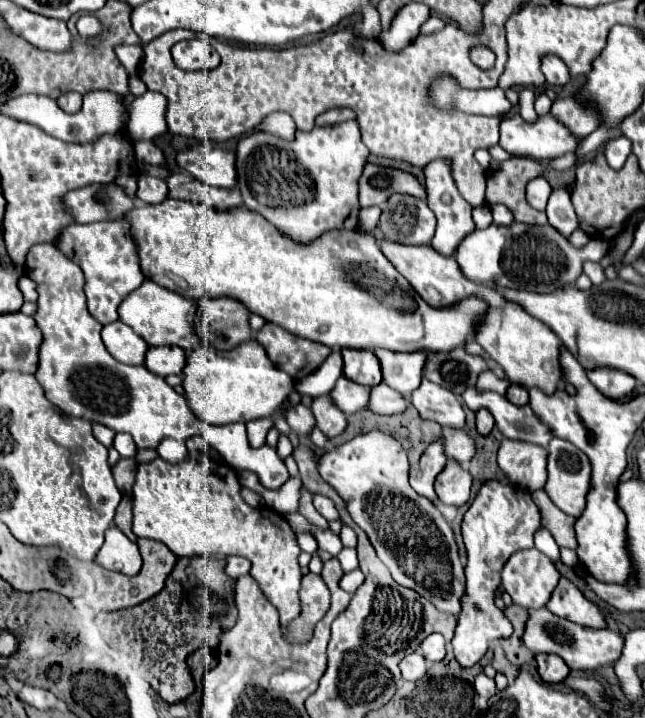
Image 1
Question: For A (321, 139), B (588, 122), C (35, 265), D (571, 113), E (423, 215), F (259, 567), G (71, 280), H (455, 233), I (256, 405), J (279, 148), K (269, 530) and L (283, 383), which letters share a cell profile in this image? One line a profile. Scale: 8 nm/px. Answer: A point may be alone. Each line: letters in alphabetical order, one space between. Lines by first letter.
A J
B D
C G
E
F K
H
I L

